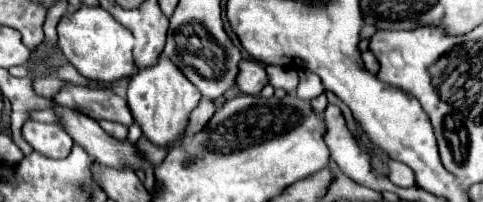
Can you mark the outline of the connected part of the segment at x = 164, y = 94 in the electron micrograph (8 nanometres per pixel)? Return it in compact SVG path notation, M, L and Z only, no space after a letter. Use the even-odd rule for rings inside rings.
M161 54L153 66L139 68L139 72L131 76L127 88L127 104L135 122L141 126L143 136L147 136L157 146L165 146L183 134L187 118L199 100L199 90L165 54Z

